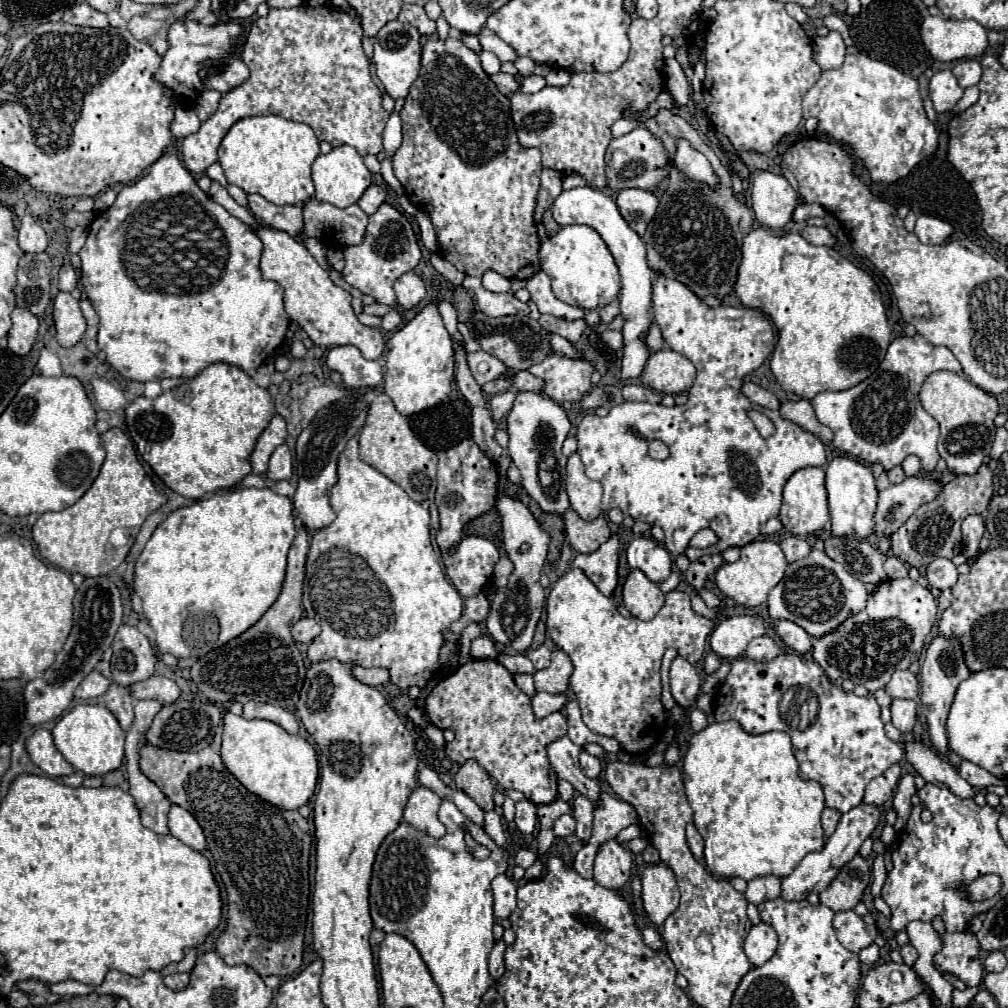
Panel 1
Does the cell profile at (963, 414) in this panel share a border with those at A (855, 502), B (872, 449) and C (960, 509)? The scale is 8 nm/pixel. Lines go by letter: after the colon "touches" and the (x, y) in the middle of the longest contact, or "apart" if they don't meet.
A: apart
B: touches (927, 411)
C: touches (968, 473)

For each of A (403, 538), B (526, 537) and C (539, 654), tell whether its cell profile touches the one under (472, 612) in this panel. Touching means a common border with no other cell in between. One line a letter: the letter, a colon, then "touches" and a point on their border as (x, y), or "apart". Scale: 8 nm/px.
A: touches (462, 609)
B: touches (489, 611)
C: apart

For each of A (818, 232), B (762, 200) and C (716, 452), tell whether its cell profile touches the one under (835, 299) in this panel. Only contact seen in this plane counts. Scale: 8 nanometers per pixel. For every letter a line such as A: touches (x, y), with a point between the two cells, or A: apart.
A: touches (811, 243)
B: touches (769, 228)
C: touches (770, 322)

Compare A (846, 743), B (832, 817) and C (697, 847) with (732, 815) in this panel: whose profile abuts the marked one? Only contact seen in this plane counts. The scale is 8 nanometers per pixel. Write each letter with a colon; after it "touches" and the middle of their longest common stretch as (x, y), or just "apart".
A: touches (791, 747)
B: touches (821, 824)
C: touches (701, 837)

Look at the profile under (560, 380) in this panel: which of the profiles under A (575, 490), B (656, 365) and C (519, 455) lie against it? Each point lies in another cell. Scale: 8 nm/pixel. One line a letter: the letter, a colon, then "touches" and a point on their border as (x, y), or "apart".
A: apart
B: apart
C: touches (550, 397)

